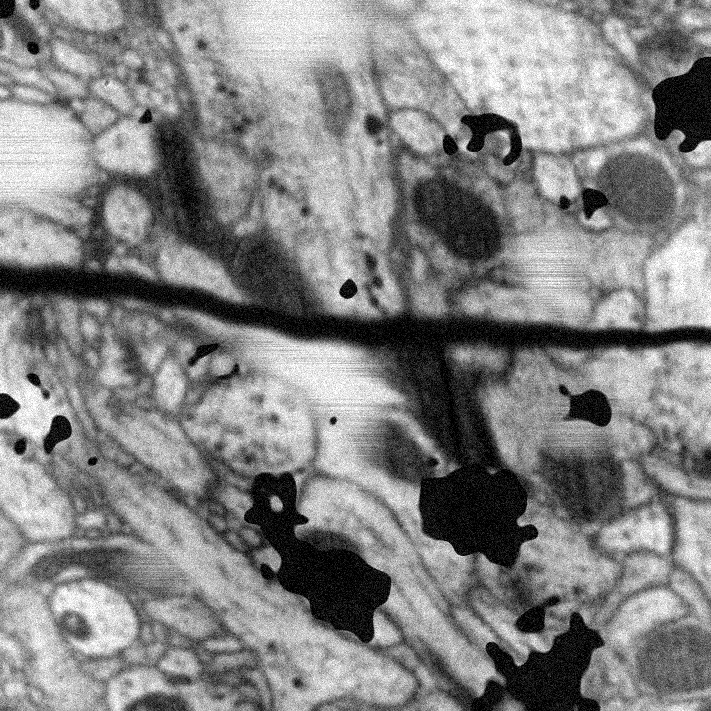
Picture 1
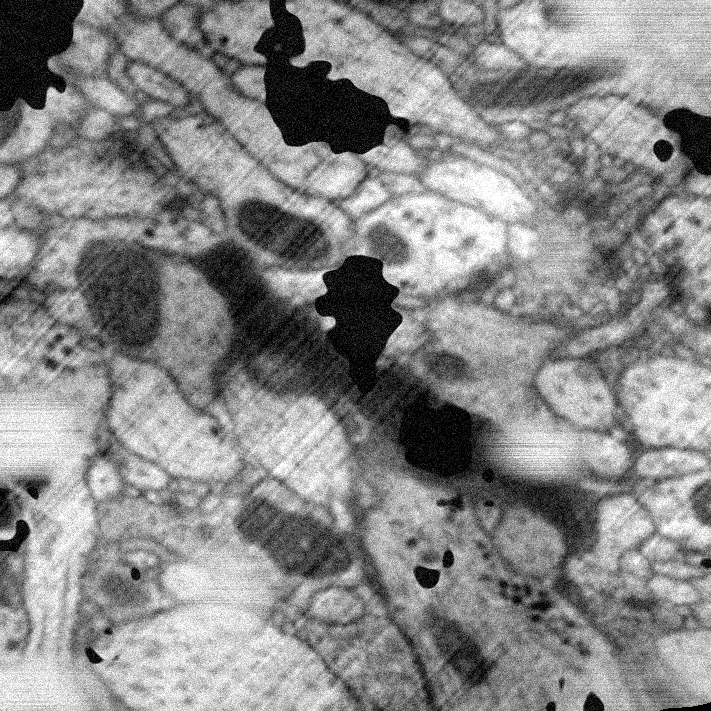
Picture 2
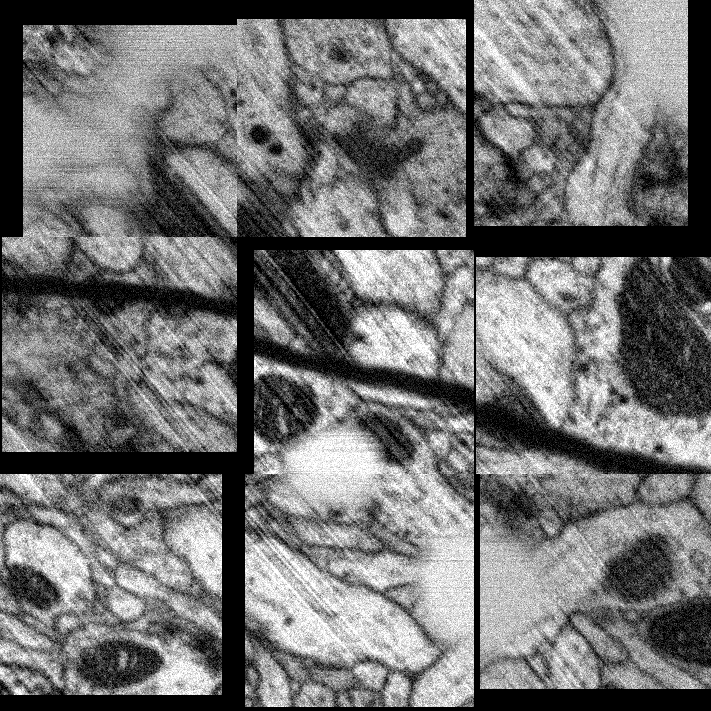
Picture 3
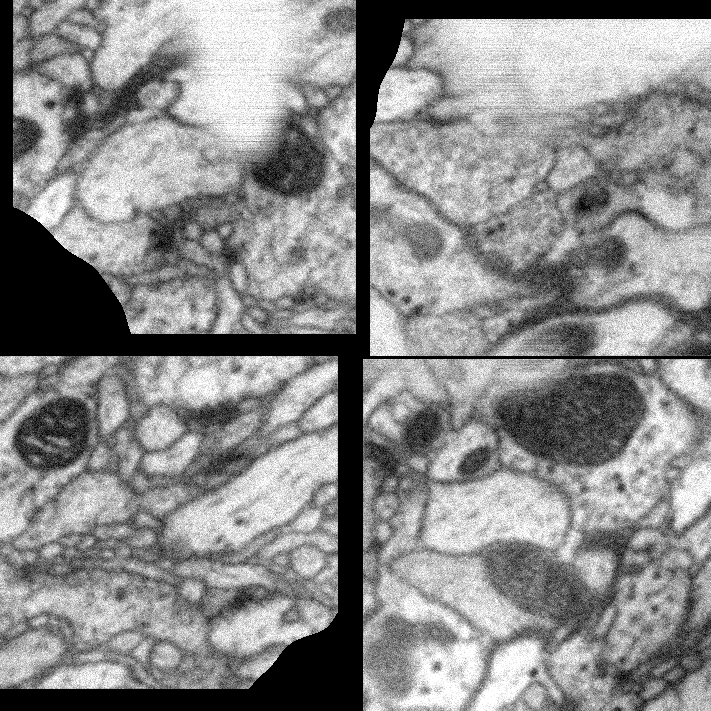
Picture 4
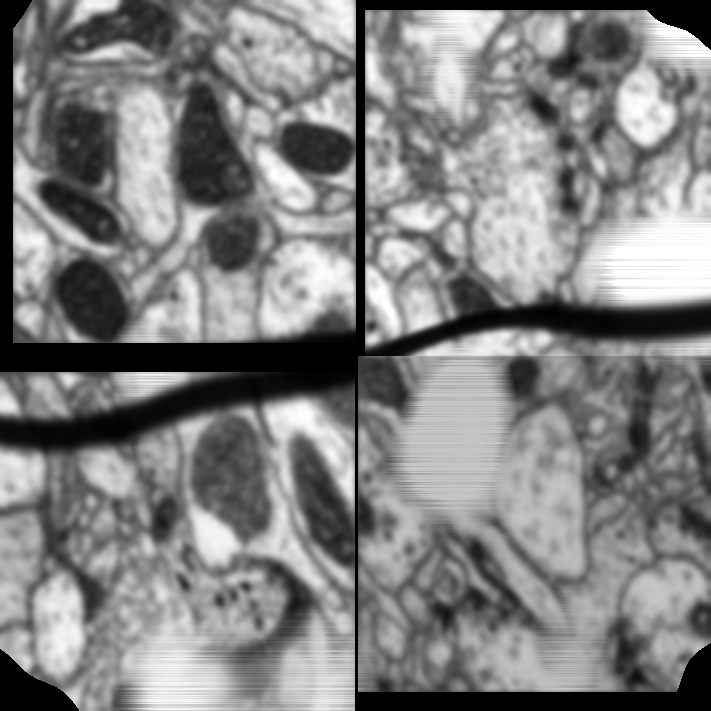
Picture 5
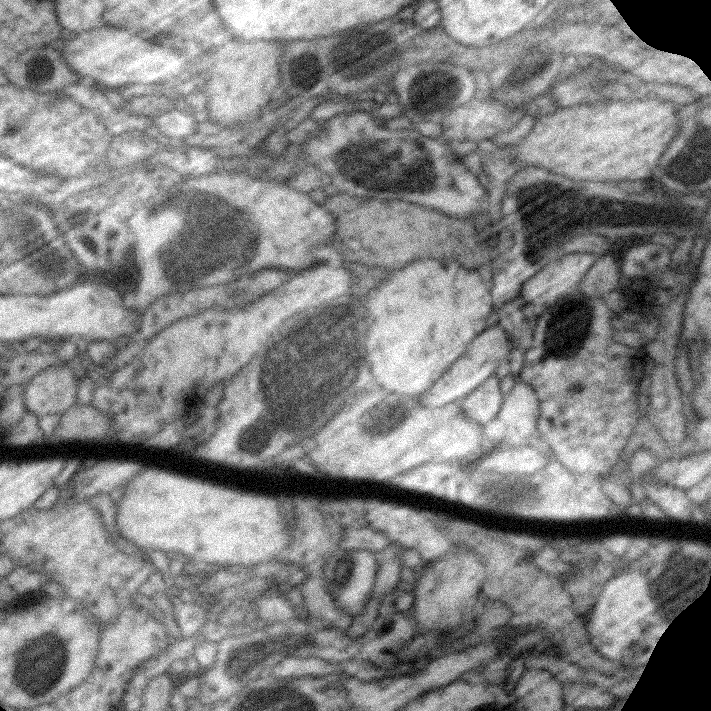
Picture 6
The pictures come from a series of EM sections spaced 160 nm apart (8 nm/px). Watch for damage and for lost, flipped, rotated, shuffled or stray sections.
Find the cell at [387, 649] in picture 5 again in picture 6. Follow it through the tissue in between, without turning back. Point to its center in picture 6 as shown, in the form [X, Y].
[57, 390]

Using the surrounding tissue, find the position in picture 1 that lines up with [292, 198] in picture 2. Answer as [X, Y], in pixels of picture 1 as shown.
[385, 499]

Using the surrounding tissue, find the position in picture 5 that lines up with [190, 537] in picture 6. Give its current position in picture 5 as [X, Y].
[570, 471]

